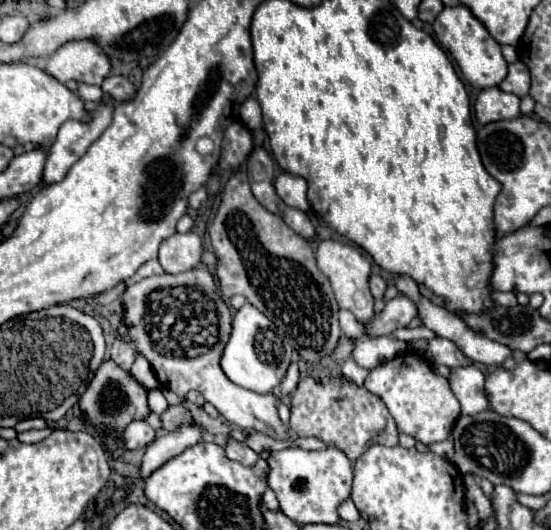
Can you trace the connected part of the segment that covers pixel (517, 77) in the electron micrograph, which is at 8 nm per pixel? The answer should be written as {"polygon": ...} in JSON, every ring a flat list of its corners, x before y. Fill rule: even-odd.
{"polygon":[[515,61,509,65,509,73,501,81,499,89,517,97,525,97,529,93,529,69,525,69,523,61]]}

